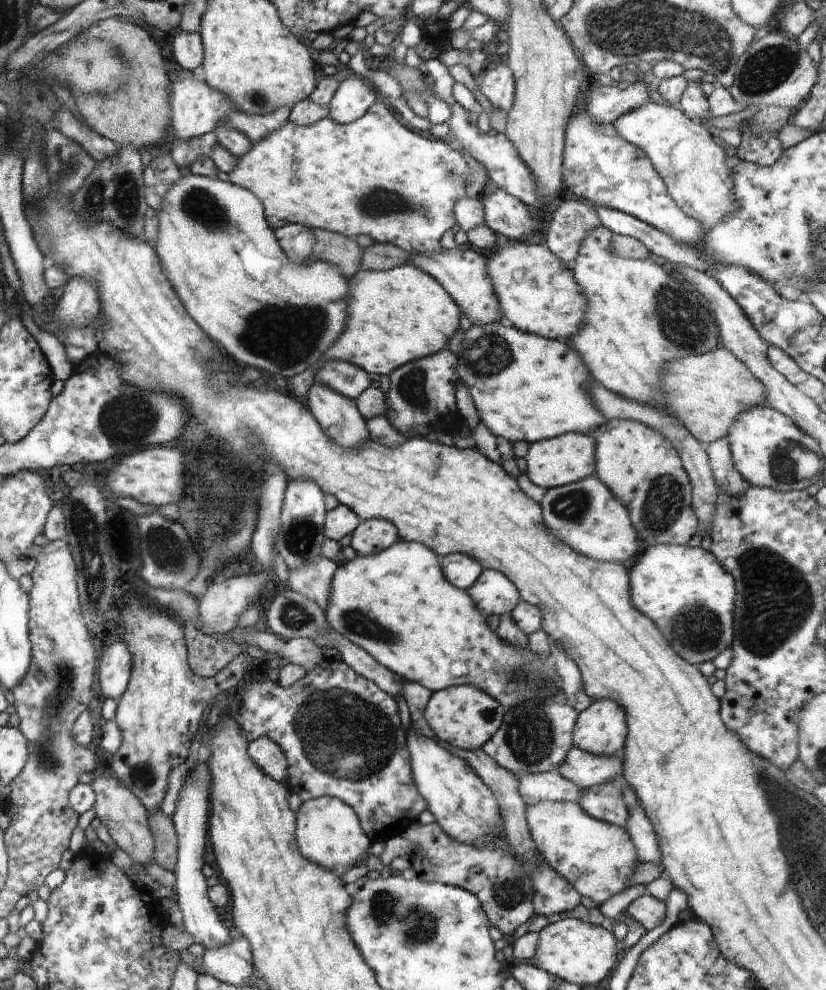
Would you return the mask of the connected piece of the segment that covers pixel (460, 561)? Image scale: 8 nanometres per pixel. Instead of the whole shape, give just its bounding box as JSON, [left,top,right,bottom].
[439,554,483,590]

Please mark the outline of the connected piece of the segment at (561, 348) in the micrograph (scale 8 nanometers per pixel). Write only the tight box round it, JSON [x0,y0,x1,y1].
[456,322,604,444]

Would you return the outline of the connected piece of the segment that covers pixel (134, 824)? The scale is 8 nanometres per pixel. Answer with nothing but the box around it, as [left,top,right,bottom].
[89,770,154,866]

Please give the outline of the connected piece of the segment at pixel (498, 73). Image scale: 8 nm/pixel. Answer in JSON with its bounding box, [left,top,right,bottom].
[477,61,515,112]

